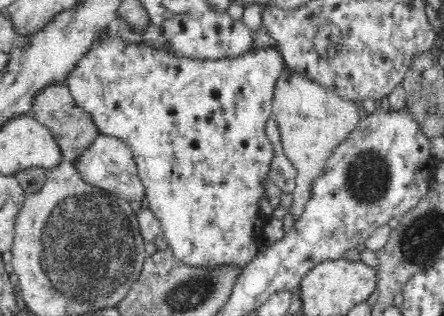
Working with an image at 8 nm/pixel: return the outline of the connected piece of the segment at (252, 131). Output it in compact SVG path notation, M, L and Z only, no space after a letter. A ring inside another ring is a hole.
M112 36L92 44L66 76L70 93L74 95L78 105L82 105L86 112L90 112L99 132L118 137L130 147L133 160L138 166L138 176L145 187L145 198L148 200L149 209L158 218L162 233L174 256L186 261L186 264L223 265L224 263L236 263L236 265L242 265L245 268L246 264L255 257L258 246L264 244L261 233L262 225L258 217L259 201L263 197L267 197L264 181L269 175L270 162L274 156L272 144L266 137L264 129L266 121L272 116L276 82L278 82L282 72L287 69L280 49L278 42L276 42L276 44L264 48L243 52L235 57L202 60L176 56L176 54L167 52L162 48L154 48L146 42L126 42L119 36Z

